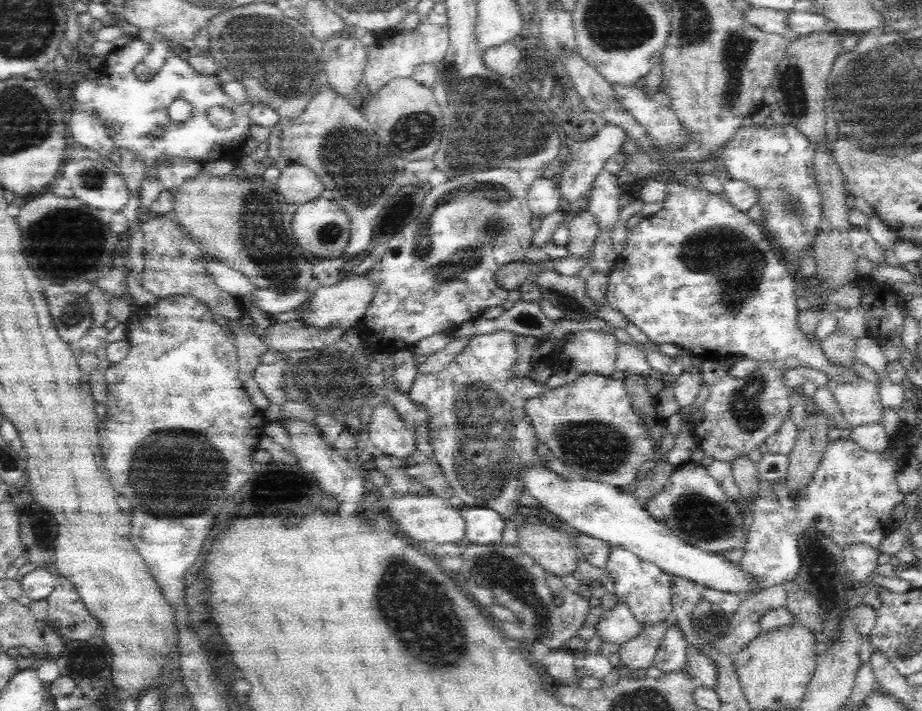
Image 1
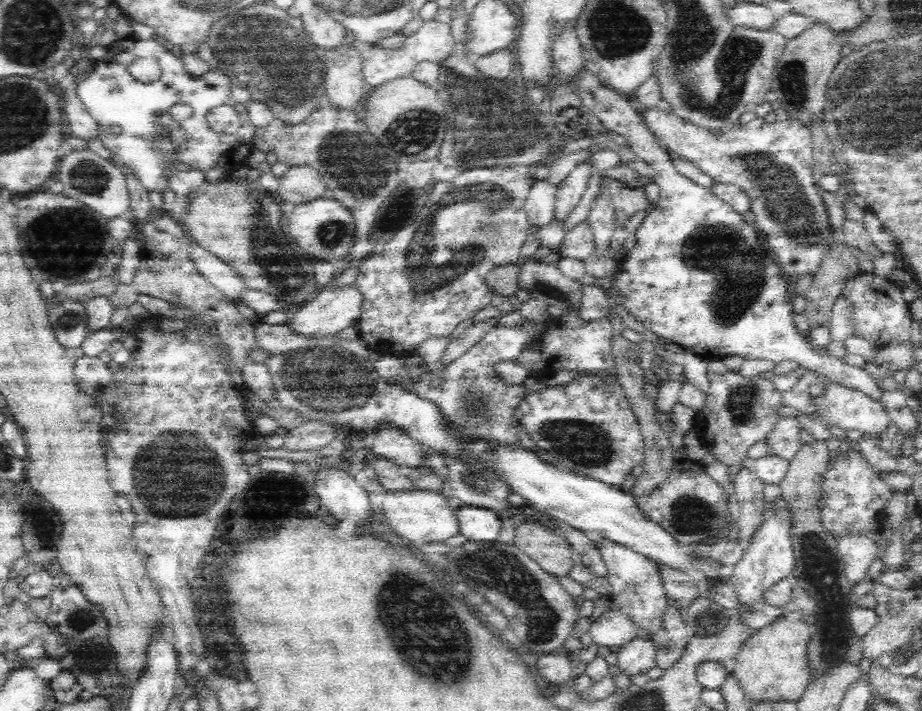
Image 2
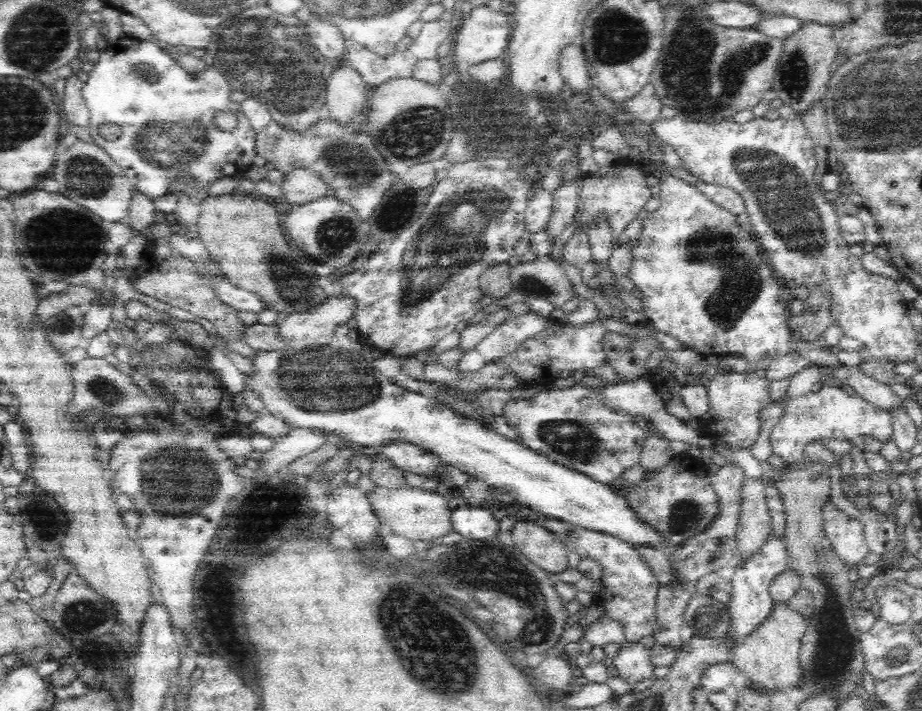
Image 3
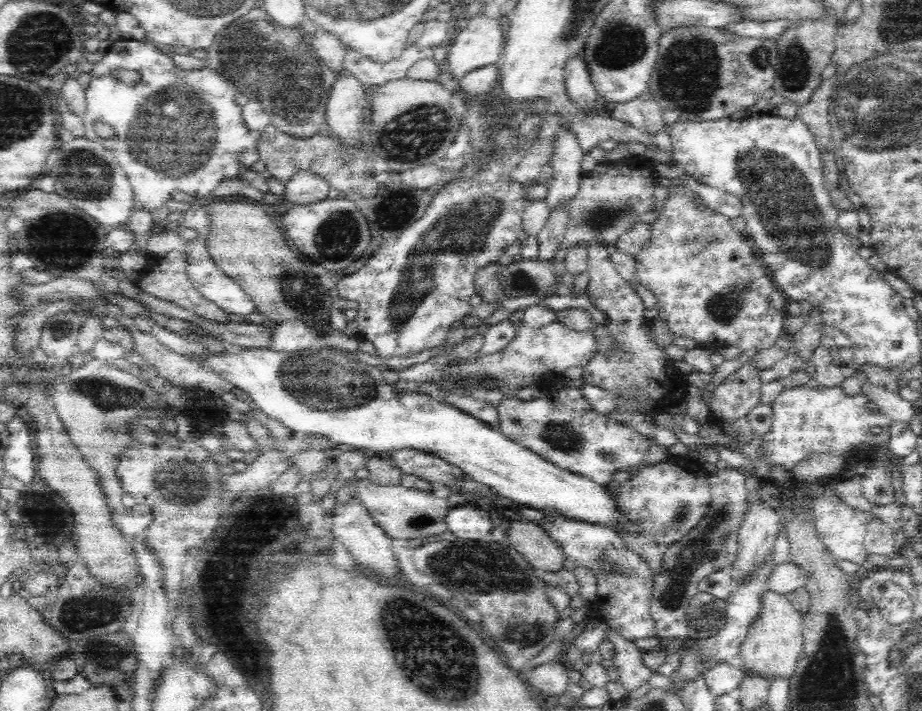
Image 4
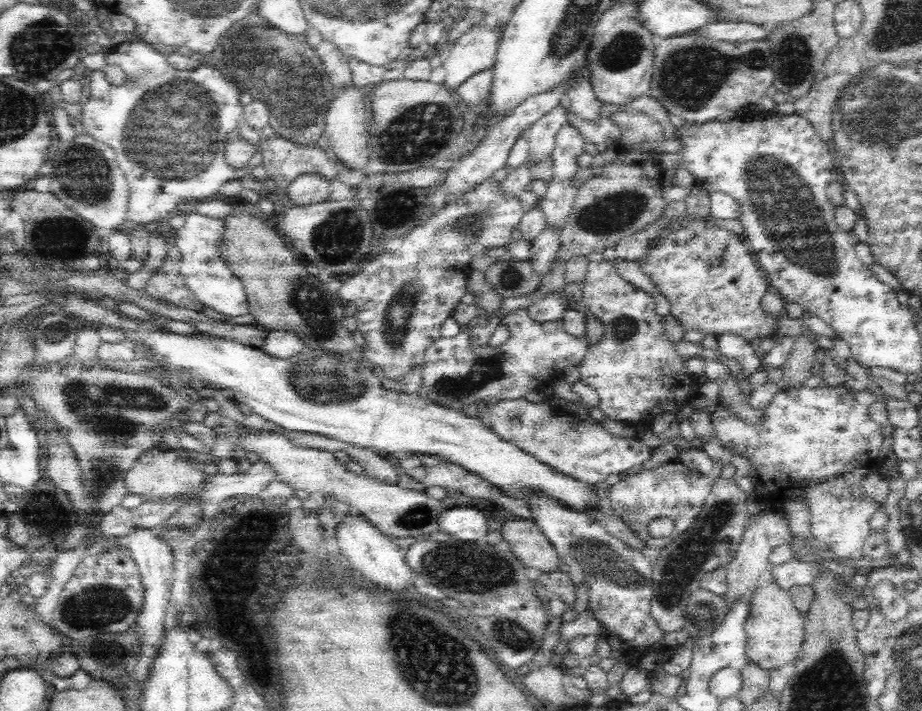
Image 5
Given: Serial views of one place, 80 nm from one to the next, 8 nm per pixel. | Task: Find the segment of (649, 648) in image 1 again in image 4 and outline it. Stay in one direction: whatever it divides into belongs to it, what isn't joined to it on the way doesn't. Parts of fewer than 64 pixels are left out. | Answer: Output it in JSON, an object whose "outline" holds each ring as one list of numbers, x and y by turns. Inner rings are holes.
{"outline":[[607,629,607,640,614,645,614,667,620,671,620,684,627,690,638,690,647,684,653,674,641,660,644,654,637,646]]}

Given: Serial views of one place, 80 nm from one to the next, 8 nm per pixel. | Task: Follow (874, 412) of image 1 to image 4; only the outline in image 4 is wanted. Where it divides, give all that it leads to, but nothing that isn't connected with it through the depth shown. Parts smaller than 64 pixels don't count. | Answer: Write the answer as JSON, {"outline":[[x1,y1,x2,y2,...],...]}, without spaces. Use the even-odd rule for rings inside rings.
{"outline":[[807,386,804,387,798,387,798,388,788,388,781,391,777,397,774,399,774,401,770,404,772,409,772,417,771,417,771,426,764,432,764,436,759,436,754,434,753,438,749,441,752,442,752,440,761,440,762,444,760,447,760,459,764,464,767,464,770,469,771,478,772,473,776,468,780,468,783,471,791,472,800,464,803,460,807,460,810,457,812,457,814,454,826,454,829,457,836,457,841,458,844,460,844,466,842,468,842,473,849,472,852,470,853,466,857,463,862,463,866,466,866,468,871,466,871,460,869,460,870,455,874,455,875,447,879,447,881,445,885,445,889,443,889,426,892,422,890,420,887,420,882,413,878,413,877,415,874,415,873,413,870,413,870,410,868,410,868,403,870,402,868,396,866,396,864,393,859,393,856,395,848,395,842,387,840,388,824,388,824,386,820,386,820,388,808,388]]}

